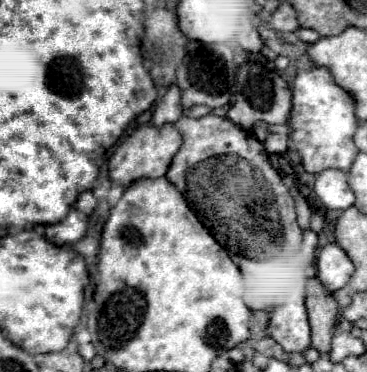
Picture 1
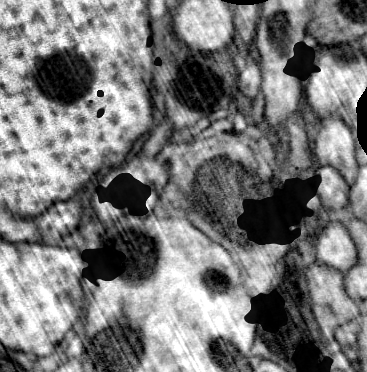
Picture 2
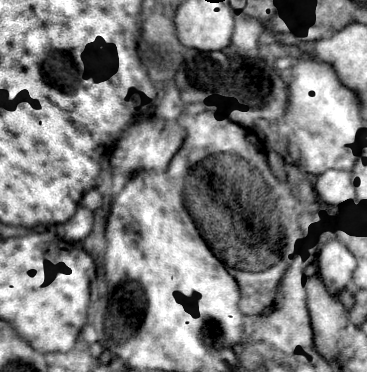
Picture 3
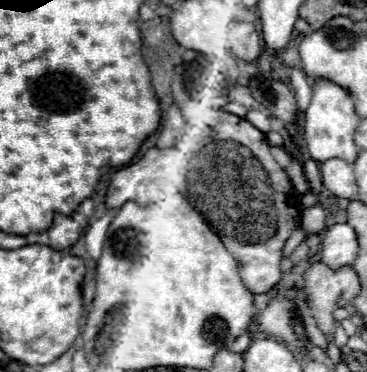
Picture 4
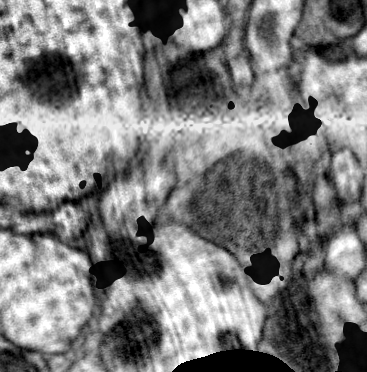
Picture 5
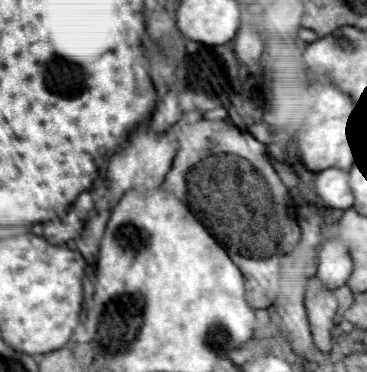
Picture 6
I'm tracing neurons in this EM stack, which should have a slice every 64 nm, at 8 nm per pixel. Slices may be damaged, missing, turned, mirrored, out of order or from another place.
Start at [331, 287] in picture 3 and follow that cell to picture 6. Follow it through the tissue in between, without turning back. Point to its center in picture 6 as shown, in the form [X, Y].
[334, 266]

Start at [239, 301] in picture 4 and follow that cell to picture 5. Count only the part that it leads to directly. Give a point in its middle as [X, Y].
[181, 308]

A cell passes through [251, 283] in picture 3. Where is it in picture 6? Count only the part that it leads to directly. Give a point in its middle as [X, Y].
[228, 179]

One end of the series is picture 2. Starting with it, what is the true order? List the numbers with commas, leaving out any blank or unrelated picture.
2, 5, 4, 6, 1, 3

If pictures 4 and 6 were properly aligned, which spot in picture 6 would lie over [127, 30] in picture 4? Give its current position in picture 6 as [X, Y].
[133, 20]

